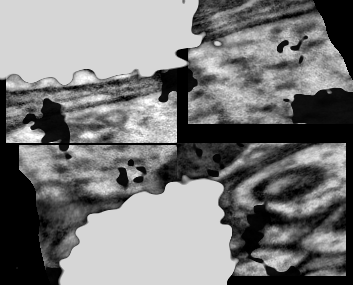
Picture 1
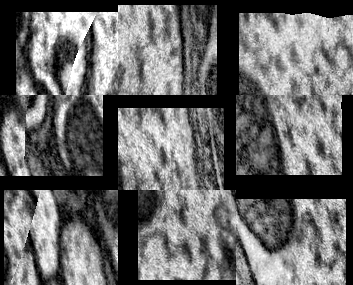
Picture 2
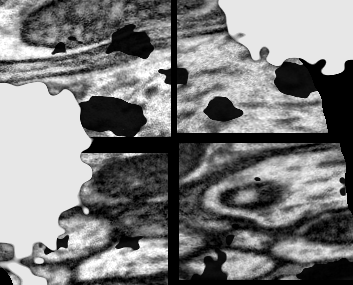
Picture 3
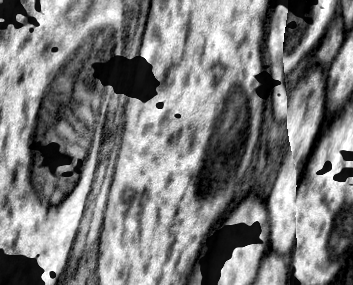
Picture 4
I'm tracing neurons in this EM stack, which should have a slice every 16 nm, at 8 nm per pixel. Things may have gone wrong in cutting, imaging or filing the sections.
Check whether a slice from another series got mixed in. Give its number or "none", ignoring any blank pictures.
none

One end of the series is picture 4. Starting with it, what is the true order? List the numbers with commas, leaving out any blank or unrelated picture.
4, 1, 2, 3

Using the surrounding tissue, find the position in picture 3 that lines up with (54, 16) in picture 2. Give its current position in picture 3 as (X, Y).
(312, 190)

